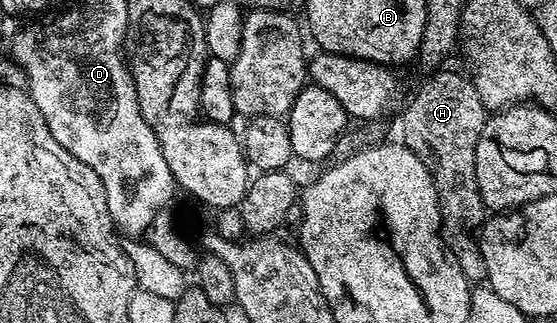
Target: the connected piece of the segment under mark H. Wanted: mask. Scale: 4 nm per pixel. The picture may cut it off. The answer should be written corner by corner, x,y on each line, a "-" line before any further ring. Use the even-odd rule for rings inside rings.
446,71
435,72
438,74
424,82
418,94
407,103
402,113
400,141
417,155
432,175
442,216
442,238
456,263
460,263
460,271
464,271
467,281
482,283
486,281
486,268
478,236
488,210
476,179
476,147
488,110
469,76
442,72

